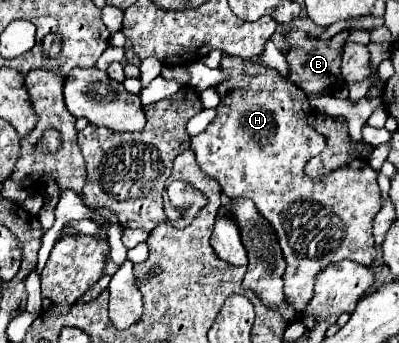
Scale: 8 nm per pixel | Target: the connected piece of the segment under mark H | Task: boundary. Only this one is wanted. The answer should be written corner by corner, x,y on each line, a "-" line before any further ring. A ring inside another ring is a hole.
229,55
229,57
225,57
225,59
221,61
221,67
231,73
231,79
215,87
215,89
219,91
219,95
221,95
221,105
217,107
217,117
215,117
215,121
213,121
203,133
191,137
191,149
195,151
195,157
197,157
199,167
201,167
207,175
211,175
211,177
221,185
221,189
223,189
223,193
225,193
227,197
249,197
249,199
253,199
255,205
257,205
257,209
259,209
259,213
275,227
275,233
277,233
277,237
279,237
279,245
281,245
281,249
283,249
283,257
285,257
285,263
287,263
285,273
283,273
283,281
285,281
283,291
285,291
287,303
301,315
303,309
307,307
307,301
311,301
315,277
317,277
319,271
323,271
323,267
327,267
327,265
331,265
331,263
337,263
337,261
341,261
341,259
351,259
351,261
357,261
357,263
367,265
367,267
373,265
373,261
375,261
373,217
375,217
375,215
379,213
379,209
381,209
381,193
379,193
379,185
377,185
377,171
375,171
369,163
365,163
363,159
353,159
351,163
343,165
341,169
333,171
331,175
327,175
327,177
323,177
323,179
319,179
319,181
313,181
311,177
305,175
303,169
305,169
307,157
317,157
317,155
323,151
325,139
323,139
323,135
317,133
308,123
308,117
311,115
312,108
309,107
309,103
307,103
307,95
303,93
303,89
299,89
299,87
295,87
293,83
285,81
283,77
279,77
277,71
267,69
267,67
263,67
263,65
259,65
259,63
245,63
241,57
231,57
231,55

